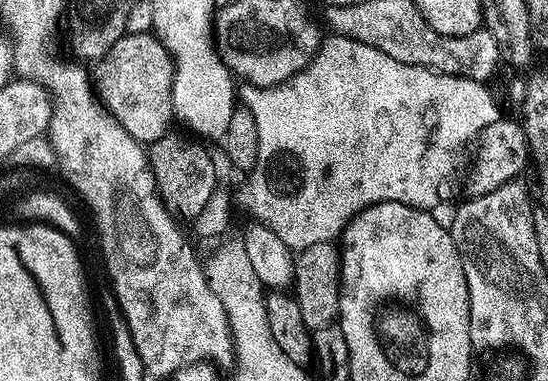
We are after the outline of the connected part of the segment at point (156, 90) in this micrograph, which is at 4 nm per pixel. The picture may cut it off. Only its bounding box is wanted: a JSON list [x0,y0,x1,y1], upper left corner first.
[94,32,174,143]

